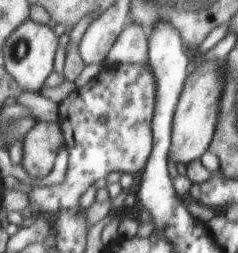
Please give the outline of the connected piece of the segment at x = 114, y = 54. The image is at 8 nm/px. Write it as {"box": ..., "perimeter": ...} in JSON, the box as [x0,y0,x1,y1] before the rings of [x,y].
{"box":[102,22,147,65],"perimeter":[[[127,22],[113,42],[102,65],[143,64],[147,58],[147,32],[135,22]]]}

